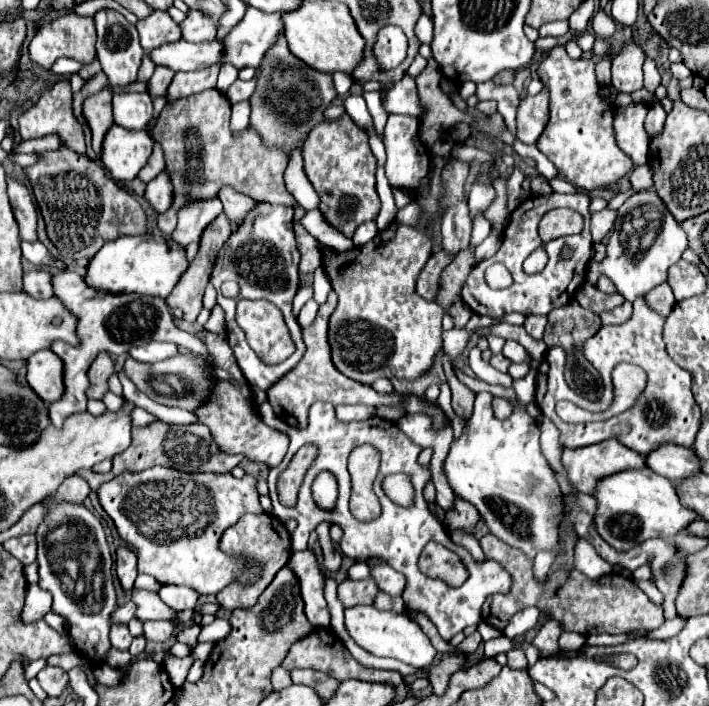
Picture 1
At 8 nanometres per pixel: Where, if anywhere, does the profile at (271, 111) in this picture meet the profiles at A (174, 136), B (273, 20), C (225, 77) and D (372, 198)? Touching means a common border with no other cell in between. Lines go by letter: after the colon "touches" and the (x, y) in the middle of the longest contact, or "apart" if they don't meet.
A: touches (265, 142)
B: touches (270, 49)
C: apart
D: touches (311, 130)

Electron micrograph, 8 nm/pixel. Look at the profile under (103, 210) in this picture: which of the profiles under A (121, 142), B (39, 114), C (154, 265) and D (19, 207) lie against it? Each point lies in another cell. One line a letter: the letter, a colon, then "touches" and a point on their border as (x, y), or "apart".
A: touches (110, 175)
B: touches (71, 148)
C: touches (116, 239)
D: touches (33, 194)

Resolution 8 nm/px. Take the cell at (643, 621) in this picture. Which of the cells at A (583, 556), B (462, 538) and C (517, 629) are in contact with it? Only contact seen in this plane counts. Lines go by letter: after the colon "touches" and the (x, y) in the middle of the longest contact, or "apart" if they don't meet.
A: touches (590, 577)
B: touches (481, 548)
C: touches (518, 611)

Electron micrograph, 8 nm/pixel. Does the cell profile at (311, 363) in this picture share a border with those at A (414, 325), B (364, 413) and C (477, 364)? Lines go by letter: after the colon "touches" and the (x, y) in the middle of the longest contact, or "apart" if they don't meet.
A: touches (330, 347)
B: touches (356, 404)
C: apart

